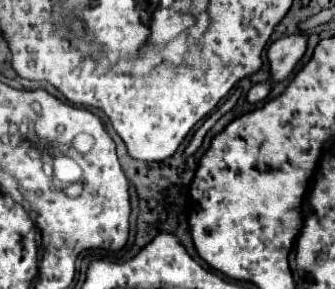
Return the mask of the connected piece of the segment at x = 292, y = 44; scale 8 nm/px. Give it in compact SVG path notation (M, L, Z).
M305 34L285 36L285 38L279 38L277 42L273 42L267 50L267 58L271 64L271 78L275 82L285 80L291 74L291 70L295 68L295 64L303 58L305 52L307 52Z

